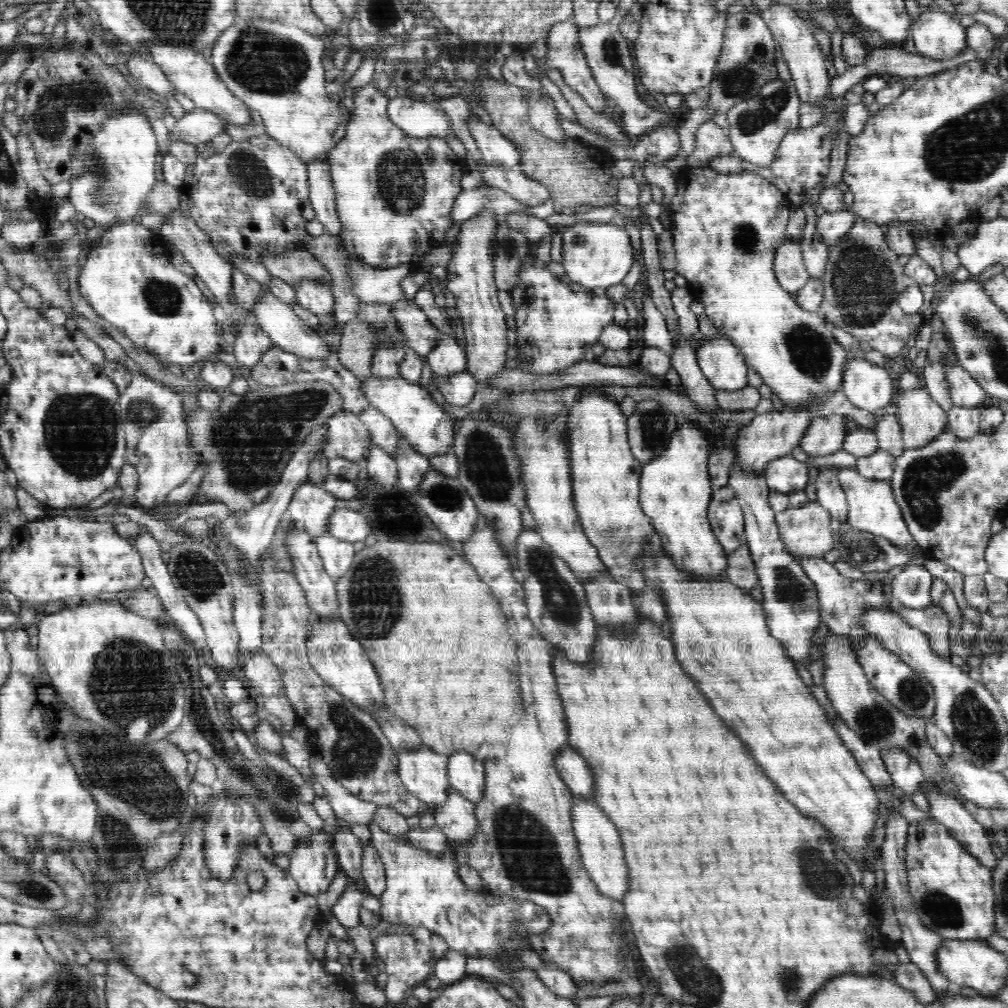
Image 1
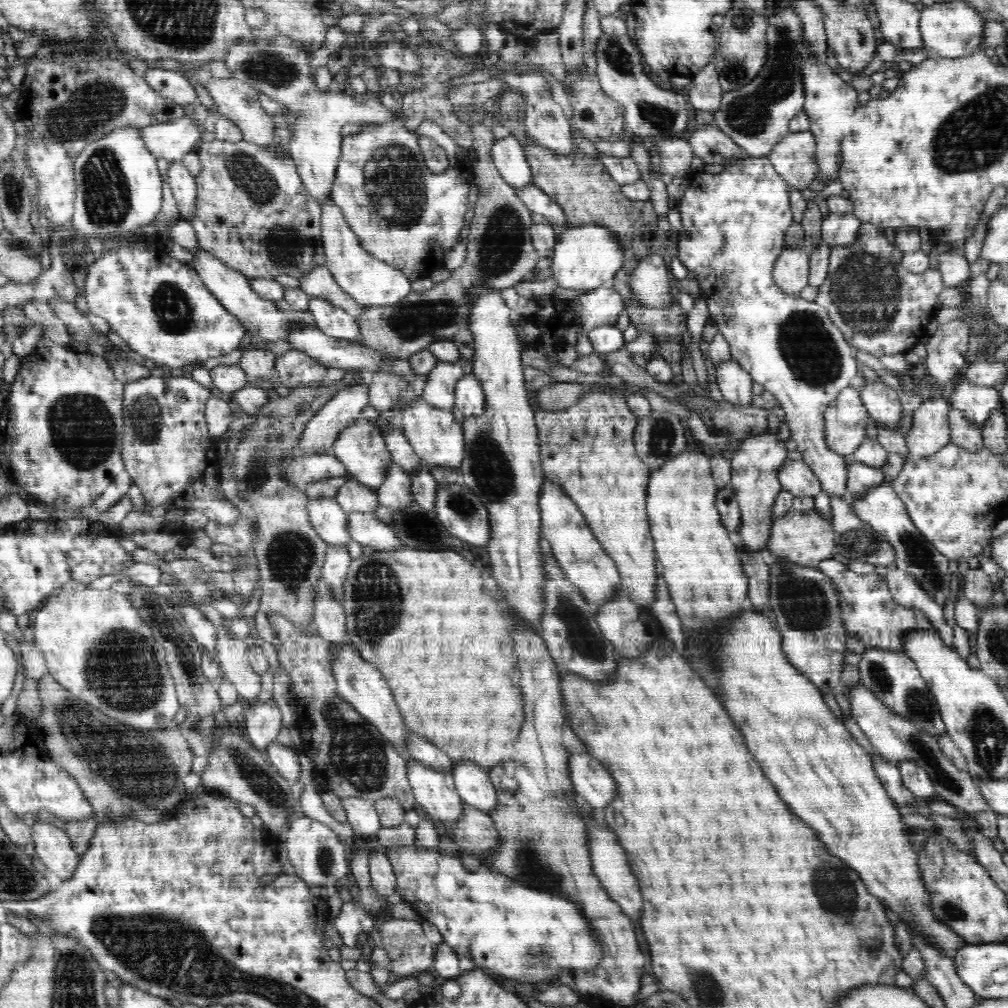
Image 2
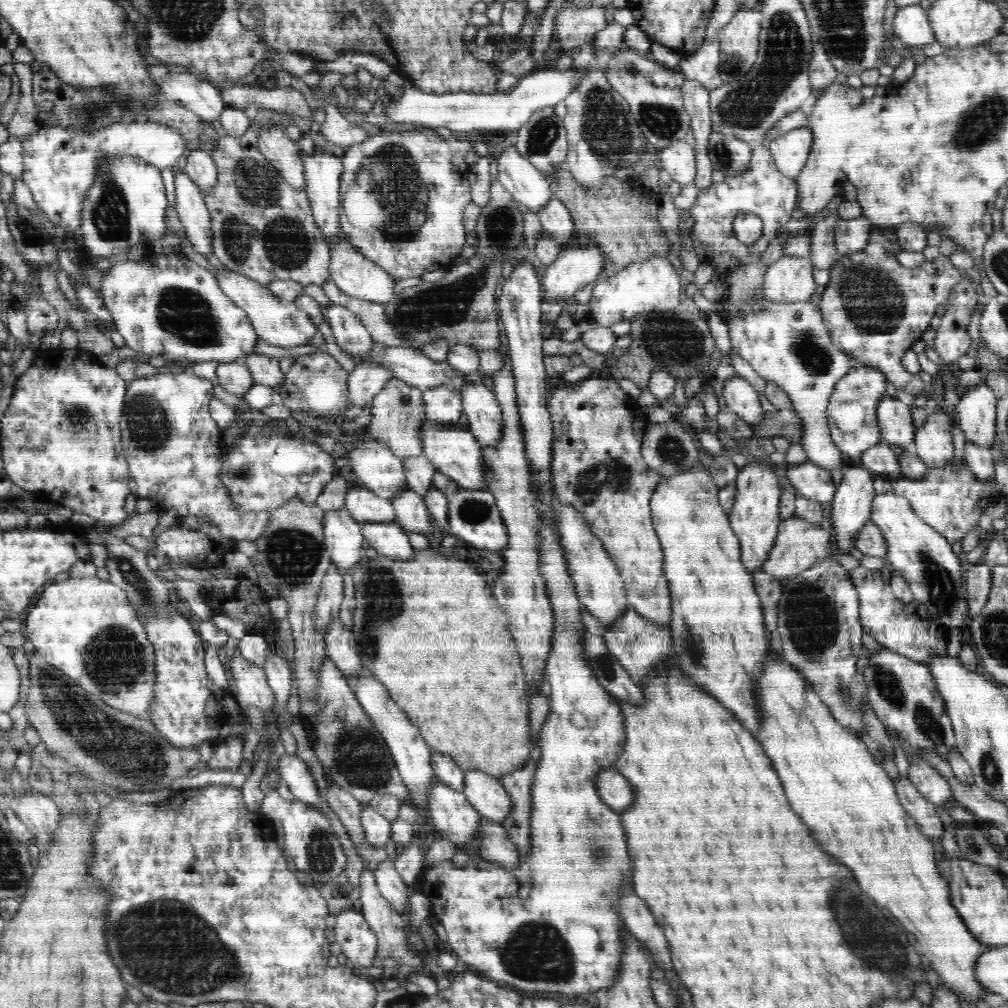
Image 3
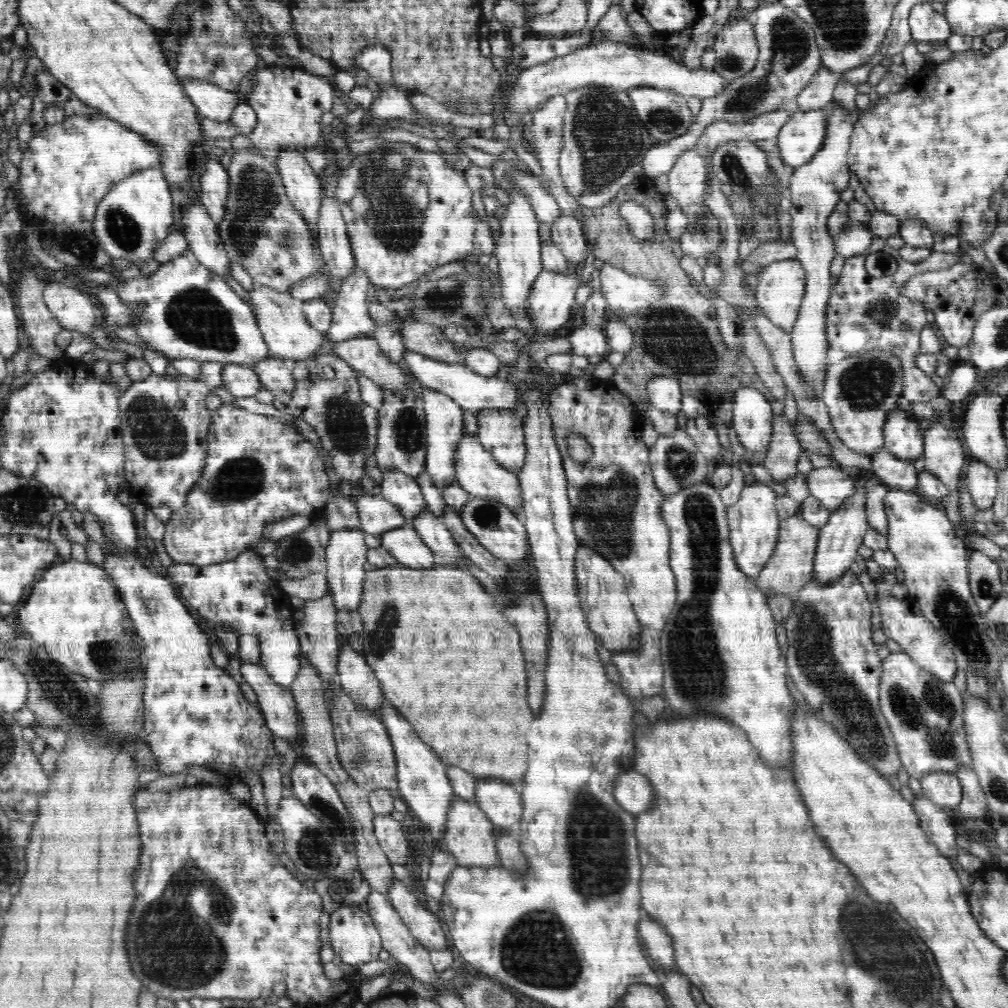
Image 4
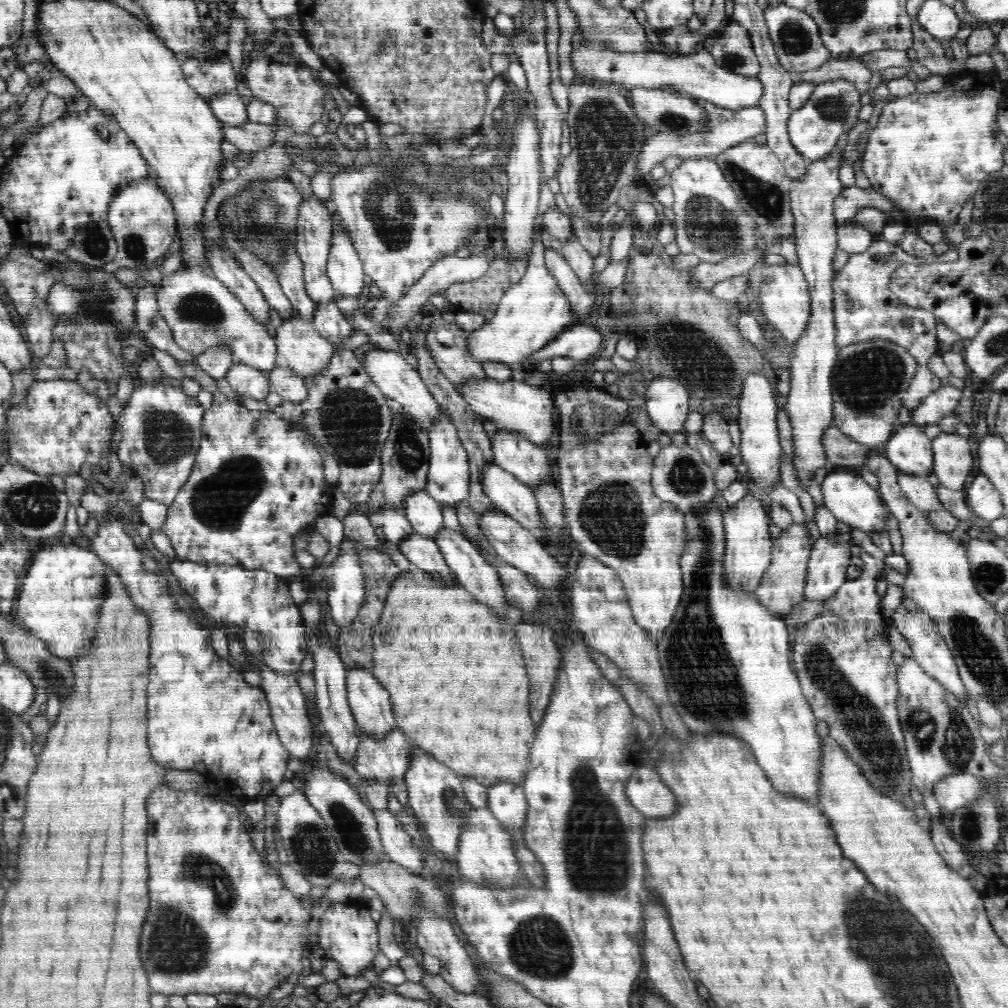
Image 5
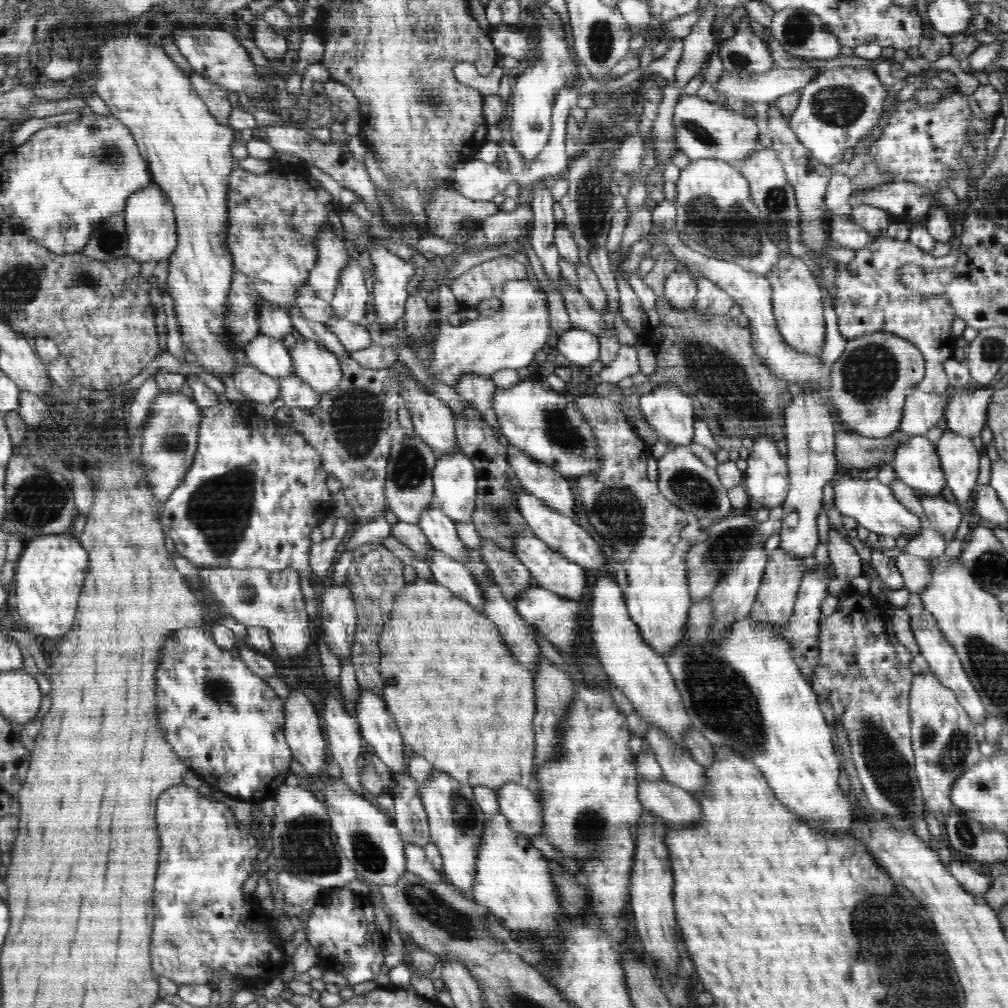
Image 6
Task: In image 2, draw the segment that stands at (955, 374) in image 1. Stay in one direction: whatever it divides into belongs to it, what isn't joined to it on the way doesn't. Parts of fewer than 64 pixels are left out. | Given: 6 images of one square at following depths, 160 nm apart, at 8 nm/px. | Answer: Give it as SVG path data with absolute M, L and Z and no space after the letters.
M960 379L946 396L952 407L962 411L966 419L978 427L984 426L993 410L1003 405L999 388L974 384Z

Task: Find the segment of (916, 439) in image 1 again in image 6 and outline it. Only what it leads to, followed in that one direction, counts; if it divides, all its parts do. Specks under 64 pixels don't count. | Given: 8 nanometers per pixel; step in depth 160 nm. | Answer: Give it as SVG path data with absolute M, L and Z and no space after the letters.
M945 431L935 445L946 486L954 493L958 506L964 508L977 486L980 456L972 439L960 434Z

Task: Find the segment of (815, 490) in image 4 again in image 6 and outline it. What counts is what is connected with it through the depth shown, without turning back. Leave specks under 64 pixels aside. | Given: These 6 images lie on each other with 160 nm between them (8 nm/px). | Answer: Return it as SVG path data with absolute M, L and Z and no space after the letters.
M848 475L832 483L834 488L834 507L842 517L850 517L859 522L862 528L877 535L888 535L897 538L904 536L913 539L920 534L921 521L912 515L895 497L890 487L877 479L862 480Z

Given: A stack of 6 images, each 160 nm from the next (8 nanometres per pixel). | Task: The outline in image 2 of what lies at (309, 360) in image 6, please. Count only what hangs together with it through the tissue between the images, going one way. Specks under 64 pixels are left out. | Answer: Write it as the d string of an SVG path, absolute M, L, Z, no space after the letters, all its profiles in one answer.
M198 247L193 254L192 268L206 285L206 288L218 299L220 304L235 316L239 323L250 335L261 337L265 341L285 340L294 327L307 327L315 324L314 315L308 310L294 310L283 298L268 300L260 298L250 285L250 278L244 276L240 271L225 265L219 258L213 257L208 251Z

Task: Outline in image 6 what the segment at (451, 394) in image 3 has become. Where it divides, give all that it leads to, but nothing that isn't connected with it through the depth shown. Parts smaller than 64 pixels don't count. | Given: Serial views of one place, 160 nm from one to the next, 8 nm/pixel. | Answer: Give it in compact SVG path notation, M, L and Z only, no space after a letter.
M461 449L444 452L442 456L438 456L432 479L434 490L432 506L442 510L454 522L471 522L471 517L474 516L474 510L476 510L478 480L470 458L467 458Z

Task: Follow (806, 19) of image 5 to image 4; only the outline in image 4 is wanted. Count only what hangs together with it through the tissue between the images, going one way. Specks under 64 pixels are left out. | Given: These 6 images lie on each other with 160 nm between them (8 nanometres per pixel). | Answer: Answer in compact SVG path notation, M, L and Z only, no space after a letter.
M776 1L758 6L748 20L753 22L759 46L756 68L752 76L762 80L762 86L750 86L750 76L746 73L742 77L733 79L730 85L722 90L722 94L701 100L702 108L686 134L667 143L654 143L653 147L648 149L642 161L644 175L655 179L661 174L670 172L680 154L685 150L694 149L698 138L714 122L723 120L730 124L744 124L762 114L792 107L797 95L823 65L820 47L816 43L812 28L782 2Z

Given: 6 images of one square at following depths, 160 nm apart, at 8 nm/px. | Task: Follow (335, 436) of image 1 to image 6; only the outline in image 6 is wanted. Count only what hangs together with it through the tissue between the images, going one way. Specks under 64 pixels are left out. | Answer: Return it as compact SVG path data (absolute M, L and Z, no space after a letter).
M431 506L420 516L417 524L428 537L432 547L456 561L464 562L467 559L466 546L457 535L454 520L442 510Z

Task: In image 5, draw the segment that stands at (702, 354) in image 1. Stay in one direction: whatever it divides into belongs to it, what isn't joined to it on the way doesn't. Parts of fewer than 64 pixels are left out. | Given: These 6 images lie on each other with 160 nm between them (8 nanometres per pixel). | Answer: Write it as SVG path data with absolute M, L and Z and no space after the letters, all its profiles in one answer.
M749 374L743 379L737 420L742 438L739 447L743 463L748 466L748 472L750 472L750 482L756 483L764 491L768 490L767 487L782 486L780 485L780 460L782 460L783 451L776 424L776 413L779 408L775 395L773 386L764 375Z

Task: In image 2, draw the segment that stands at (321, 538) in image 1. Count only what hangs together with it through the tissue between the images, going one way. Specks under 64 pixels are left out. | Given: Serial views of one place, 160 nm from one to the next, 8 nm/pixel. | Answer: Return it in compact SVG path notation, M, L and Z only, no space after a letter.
M328 545L322 568L322 580L328 583L330 593L338 600L343 598L343 582L352 563L350 553L344 545Z

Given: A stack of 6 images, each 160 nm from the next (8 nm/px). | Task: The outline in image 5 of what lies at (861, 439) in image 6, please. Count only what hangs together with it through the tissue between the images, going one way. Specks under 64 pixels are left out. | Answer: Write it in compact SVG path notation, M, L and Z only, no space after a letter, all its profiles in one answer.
M833 424L824 430L822 442L824 442L828 466L840 466L857 470L863 466L864 460L874 452L870 447L844 435Z

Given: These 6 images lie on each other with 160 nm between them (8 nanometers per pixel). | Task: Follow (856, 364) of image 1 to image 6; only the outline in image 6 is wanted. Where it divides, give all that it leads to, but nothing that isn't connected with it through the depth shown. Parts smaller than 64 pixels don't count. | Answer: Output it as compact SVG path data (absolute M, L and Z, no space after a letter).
M918 436L916 438L904 438L901 446L896 450L896 456L892 462L892 468L906 485L912 487L918 496L936 496L942 498L942 490L946 487L946 478L939 457L936 453L935 445L926 438Z

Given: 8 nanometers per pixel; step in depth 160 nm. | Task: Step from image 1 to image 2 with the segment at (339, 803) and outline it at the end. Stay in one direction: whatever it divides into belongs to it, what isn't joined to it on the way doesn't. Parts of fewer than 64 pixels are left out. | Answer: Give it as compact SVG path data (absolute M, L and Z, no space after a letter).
M340 798L344 807L347 823L360 836L375 838L381 822L376 812L374 801L370 798Z

